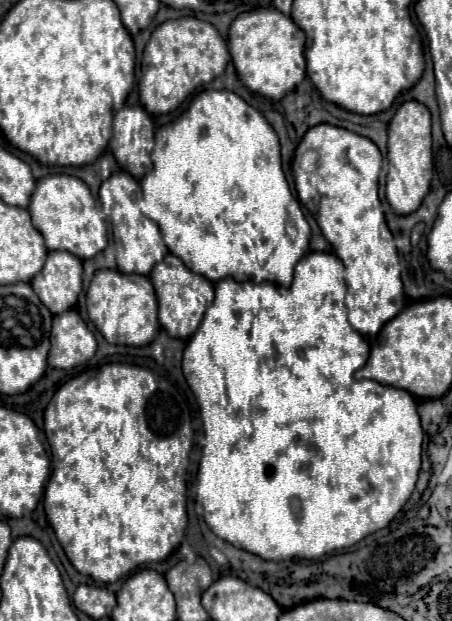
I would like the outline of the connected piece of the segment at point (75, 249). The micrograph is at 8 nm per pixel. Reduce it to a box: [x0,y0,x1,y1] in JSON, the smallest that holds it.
[28,174,108,260]

